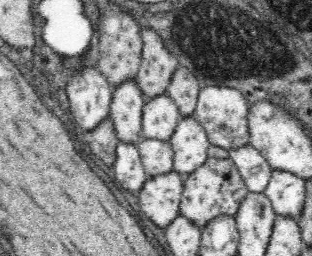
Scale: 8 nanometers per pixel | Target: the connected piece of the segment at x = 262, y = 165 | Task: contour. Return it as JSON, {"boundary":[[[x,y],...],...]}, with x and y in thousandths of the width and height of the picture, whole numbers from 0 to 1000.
{"boundary":[[[782,570],[734,590],[734,617],[756,641],[779,715],[801,754],[849,754],[875,664],[846,609],[814,570]]]}

